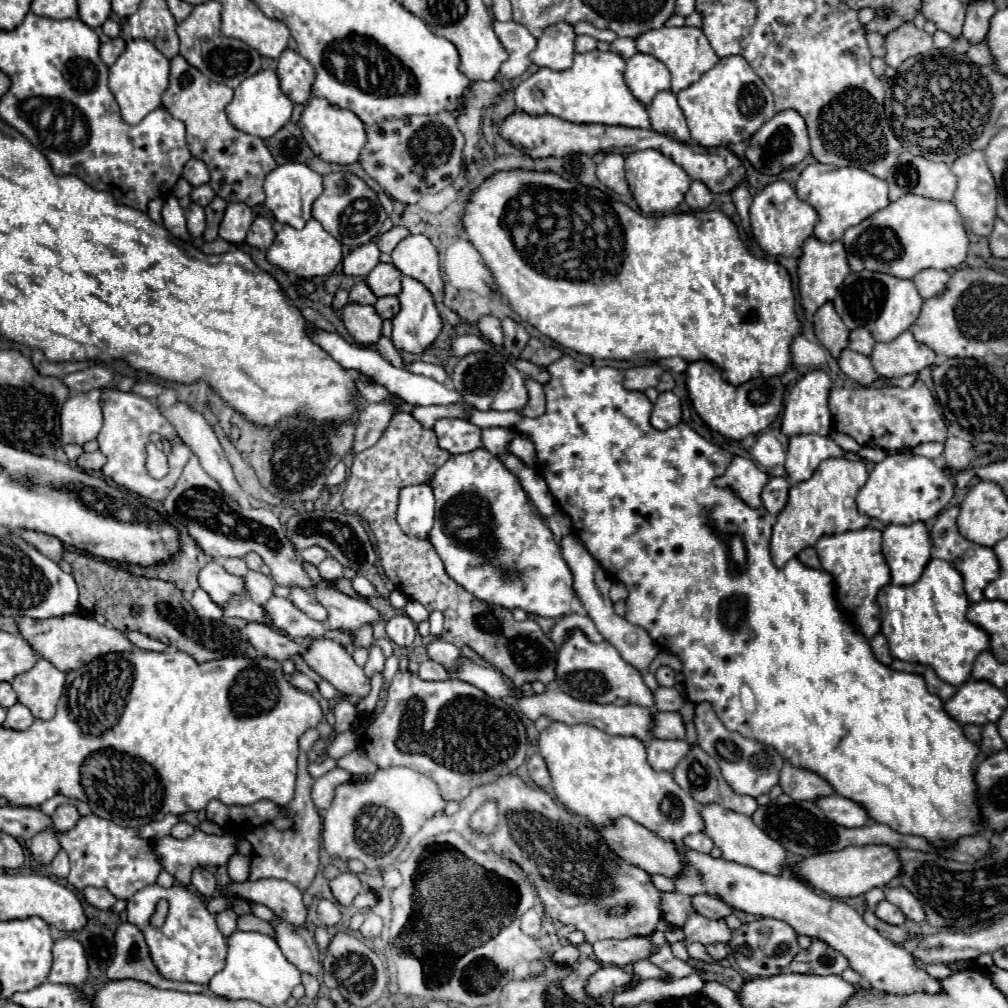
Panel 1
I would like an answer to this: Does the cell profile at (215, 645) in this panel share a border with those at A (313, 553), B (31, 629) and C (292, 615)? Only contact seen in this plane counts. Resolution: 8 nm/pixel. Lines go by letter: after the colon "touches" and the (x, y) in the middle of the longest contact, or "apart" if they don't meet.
A: apart
B: touches (115, 627)
C: apart

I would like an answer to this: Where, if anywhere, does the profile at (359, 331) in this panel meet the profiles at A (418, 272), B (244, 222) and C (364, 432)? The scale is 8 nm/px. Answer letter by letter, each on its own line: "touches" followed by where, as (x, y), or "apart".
A: apart
B: apart
C: apart

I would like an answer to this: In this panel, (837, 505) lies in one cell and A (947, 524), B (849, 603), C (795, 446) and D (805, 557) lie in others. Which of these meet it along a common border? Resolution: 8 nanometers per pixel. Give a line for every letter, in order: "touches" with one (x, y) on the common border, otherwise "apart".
A: apart
B: touches (840, 533)
C: touches (817, 467)
D: touches (804, 549)

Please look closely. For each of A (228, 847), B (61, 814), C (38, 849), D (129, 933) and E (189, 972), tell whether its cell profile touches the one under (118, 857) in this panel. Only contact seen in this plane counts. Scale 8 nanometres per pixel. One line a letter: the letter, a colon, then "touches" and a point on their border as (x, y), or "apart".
A: touches (156, 856)
B: touches (70, 830)
C: touches (58, 840)
D: apart
E: touches (141, 889)

